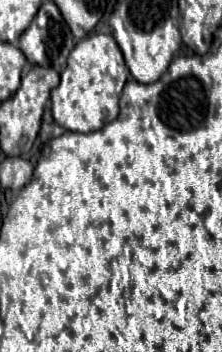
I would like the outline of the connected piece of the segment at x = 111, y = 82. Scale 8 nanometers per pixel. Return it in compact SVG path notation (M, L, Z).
M89 34L67 58L59 86L51 90L51 110L59 126L71 132L93 132L115 120L119 114L119 96L129 78L123 54L111 34Z

